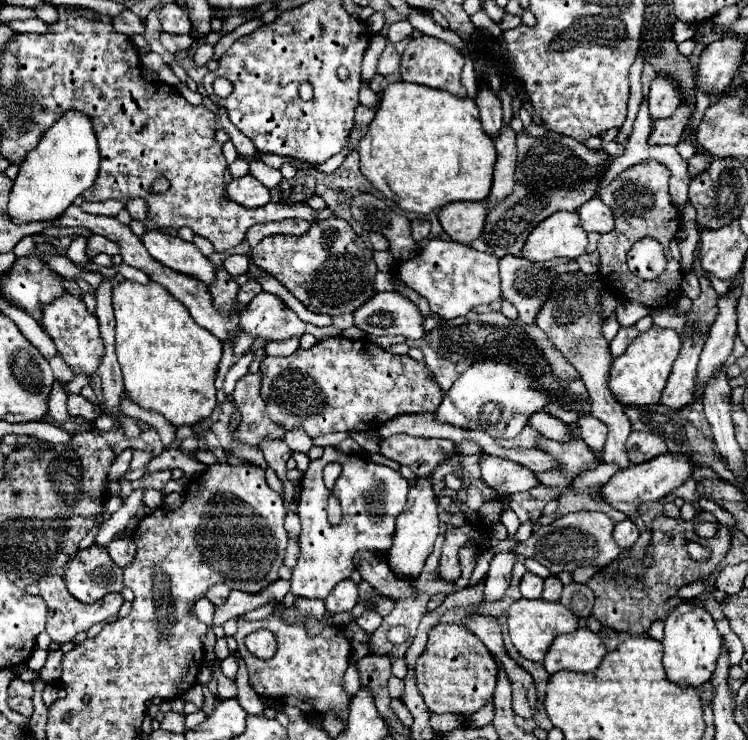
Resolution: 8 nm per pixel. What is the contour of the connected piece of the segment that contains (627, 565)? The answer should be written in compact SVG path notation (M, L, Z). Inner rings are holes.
M698 512L690 522L684 522L682 518L668 518L668 516L656 516L652 520L652 540L650 540L650 554L652 560L650 564L644 564L644 558L638 558L636 562L632 562L630 558L630 550L622 550L620 556L604 566L602 570L598 570L588 582L586 586L594 592L596 602L594 602L594 612L592 616L598 618L602 622L602 626L612 628L614 632L626 632L632 636L638 634L646 634L650 624L656 620L666 620L668 614L672 612L672 608L666 604L670 598L676 596L676 592L694 582L694 580L702 580L702 578L712 578L718 568L720 562L724 560L726 552L730 550L732 544L732 530L730 526L720 526L718 524L718 532L714 538L710 540L702 540L696 536L694 528L696 524L702 522L716 522L714 514L710 512ZM688 542L698 542L704 548L708 548L712 552L710 560L706 562L694 562L688 556Z

